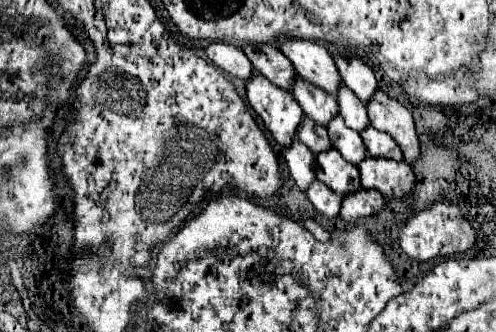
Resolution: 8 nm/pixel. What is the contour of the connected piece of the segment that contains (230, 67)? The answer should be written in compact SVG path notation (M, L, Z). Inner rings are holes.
M209 42L207 48L205 48L205 54L215 66L219 66L229 76L237 76L241 80L249 80L249 76L253 74L253 66L251 66L249 58L235 44Z

